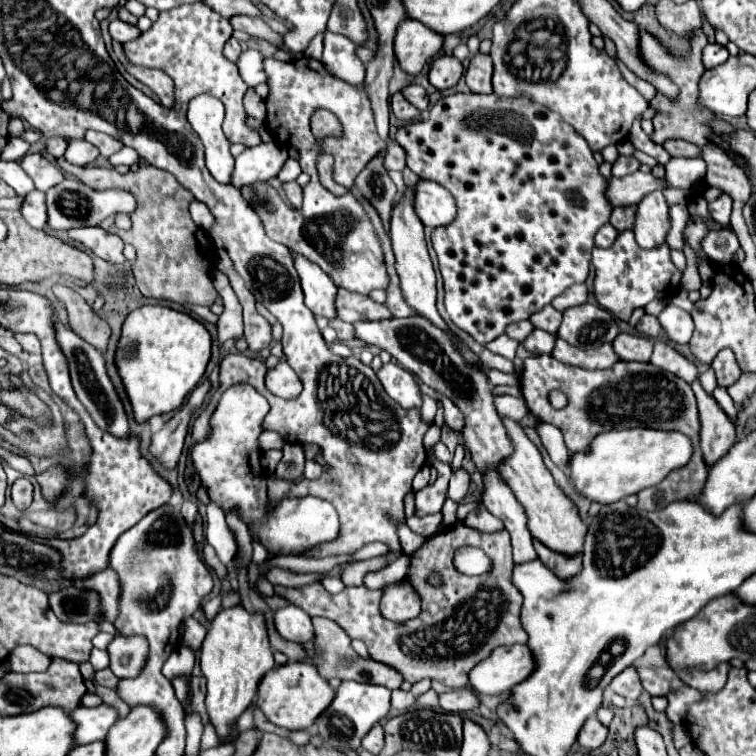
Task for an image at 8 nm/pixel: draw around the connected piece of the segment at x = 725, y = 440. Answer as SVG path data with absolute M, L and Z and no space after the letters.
M695 379L691 387L697 395L697 405L699 405L703 457L705 457L705 463L711 467L735 443L735 425L727 417L727 413L721 409L721 405L715 401L715 397L709 395L699 385L699 379Z

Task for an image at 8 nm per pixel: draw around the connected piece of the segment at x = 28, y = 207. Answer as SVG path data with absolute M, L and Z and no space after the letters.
M31 191L25 195L19 213L23 213L23 219L35 227L35 229L43 229L45 221L47 221L47 209L45 209L45 193L41 191Z

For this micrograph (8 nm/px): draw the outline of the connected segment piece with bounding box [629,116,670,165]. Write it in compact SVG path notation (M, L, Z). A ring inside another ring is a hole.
M639 116L633 122L629 135L629 140L636 149L639 149L646 154L654 157L658 161L658 163L666 165L666 163L670 159L670 155L662 147L662 145L656 144L649 139L649 137L644 133L640 126L641 121L642 118L641 116Z

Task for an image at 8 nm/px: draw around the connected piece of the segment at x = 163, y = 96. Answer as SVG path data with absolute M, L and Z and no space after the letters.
M113 41L113 49L115 49L115 55L119 57L119 61L127 67L127 71L133 77L137 77L141 83L151 87L151 91L159 95L159 99L161 99L161 103L165 107L175 105L175 83L171 81L171 77L167 77L163 71L157 71L157 69L145 69L145 67L137 67L137 65L127 65L127 61L123 59L121 45L117 41Z

